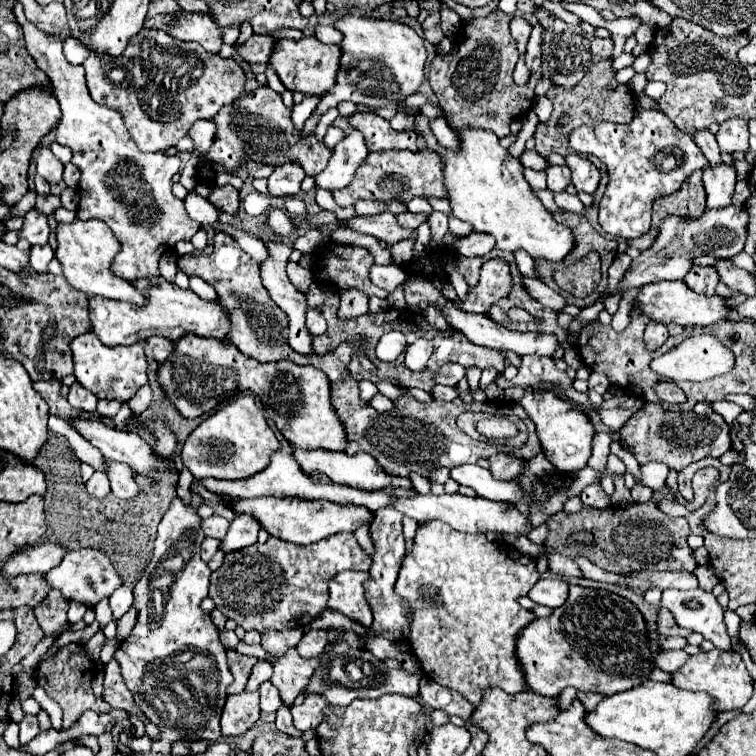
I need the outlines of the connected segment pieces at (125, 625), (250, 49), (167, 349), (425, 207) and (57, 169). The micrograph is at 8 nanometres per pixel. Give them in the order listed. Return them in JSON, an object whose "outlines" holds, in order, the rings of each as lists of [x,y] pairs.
{"outlines":[[[[132,606],[132,608],[118,620],[118,634],[116,634],[116,638],[118,638],[118,640],[124,640],[126,636],[130,636],[132,628],[136,626],[136,620],[138,620],[138,610]]],[[[254,34],[242,44],[238,54],[240,54],[242,60],[246,60],[250,64],[268,64],[268,60],[272,56],[274,42],[276,42],[274,36],[268,36],[268,34],[258,36],[258,34]]],[[[152,336],[152,338],[148,340],[148,344],[150,344],[152,354],[154,354],[154,358],[156,358],[158,362],[168,360],[168,356],[172,354],[172,348],[174,348],[174,342],[172,342],[172,340],[164,340],[162,336]]],[[[412,198],[406,206],[408,206],[410,212],[424,212],[424,214],[428,214],[428,216],[434,212],[432,206],[430,206],[430,202],[424,200],[424,198]]],[[[42,148],[36,158],[36,172],[48,182],[58,184],[64,176],[64,164],[52,154],[50,148]]]]}

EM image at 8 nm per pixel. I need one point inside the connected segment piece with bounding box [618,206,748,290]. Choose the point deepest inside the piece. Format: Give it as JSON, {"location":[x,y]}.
{"location":[722,232]}

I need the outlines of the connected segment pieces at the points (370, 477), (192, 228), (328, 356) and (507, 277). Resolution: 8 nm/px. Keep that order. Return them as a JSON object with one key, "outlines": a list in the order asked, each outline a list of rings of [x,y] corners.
{"outlines":[[[[292,448],[294,456],[296,456],[296,462],[300,464],[300,468],[304,468],[304,472],[308,472],[308,476],[312,476],[314,472],[320,472],[320,474],[326,474],[328,478],[336,480],[338,484],[348,484],[350,488],[366,488],[366,490],[378,490],[378,488],[412,488],[412,482],[408,478],[394,478],[394,476],[388,476],[382,466],[370,456],[370,454],[354,454],[354,456],[348,456],[346,452],[332,452],[332,450],[324,450],[324,448],[318,448],[318,450],[300,450],[300,448]]],[[[20,2],[14,4],[14,16],[16,16],[16,20],[20,22],[20,26],[24,30],[24,42],[26,42],[26,48],[28,48],[30,56],[36,60],[38,68],[42,68],[46,72],[46,76],[50,78],[52,90],[54,90],[56,98],[60,100],[62,118],[60,118],[60,124],[56,126],[56,142],[64,144],[64,146],[70,146],[70,150],[74,154],[72,162],[82,172],[82,178],[80,178],[80,190],[82,192],[80,192],[80,206],[78,206],[76,216],[80,220],[98,218],[98,220],[106,222],[110,226],[110,230],[120,238],[122,250],[120,250],[116,262],[112,264],[114,274],[126,276],[128,280],[158,276],[160,258],[168,250],[172,252],[176,248],[176,242],[190,240],[200,230],[200,224],[196,224],[188,218],[188,214],[184,210],[184,202],[172,194],[172,176],[180,168],[180,158],[178,156],[166,156],[162,150],[160,152],[140,152],[136,148],[136,144],[132,142],[130,134],[126,132],[124,120],[120,118],[120,112],[104,108],[104,106],[96,104],[92,100],[92,96],[88,96],[84,66],[68,64],[68,60],[62,52],[64,40],[56,34],[38,30],[36,26],[32,26],[32,22],[24,16],[24,10],[22,10]]],[[[216,232],[212,254],[208,254],[208,256],[186,254],[186,256],[178,258],[178,268],[184,270],[188,276],[192,276],[192,274],[200,276],[210,286],[214,286],[214,290],[218,292],[220,304],[224,304],[224,308],[230,314],[232,328],[230,328],[228,340],[242,354],[246,354],[258,362],[290,360],[298,366],[310,364],[314,368],[320,368],[330,380],[344,380],[344,376],[350,376],[348,364],[350,364],[350,358],[356,348],[352,342],[344,342],[344,344],[340,344],[340,348],[336,348],[336,352],[326,352],[324,356],[320,356],[320,354],[300,356],[298,352],[292,352],[292,348],[284,340],[284,334],[286,334],[284,322],[288,322],[288,318],[284,316],[284,312],[280,312],[280,308],[276,308],[276,304],[272,304],[272,298],[268,296],[268,290],[264,288],[264,284],[260,280],[260,264],[254,262],[238,246],[238,242],[232,236],[228,236],[224,232]]],[[[492,258],[480,268],[480,282],[476,288],[468,292],[466,300],[456,297],[452,302],[460,310],[477,314],[486,314],[488,308],[504,298],[512,290],[512,274],[510,264],[502,258]]]]}

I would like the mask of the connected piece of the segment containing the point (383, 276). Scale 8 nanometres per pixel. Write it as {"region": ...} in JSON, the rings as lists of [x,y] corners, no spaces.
{"region":[[[374,264],[370,268],[372,284],[380,286],[388,292],[394,292],[404,278],[406,278],[406,272],[400,270],[400,266],[378,266],[378,264]]]}

